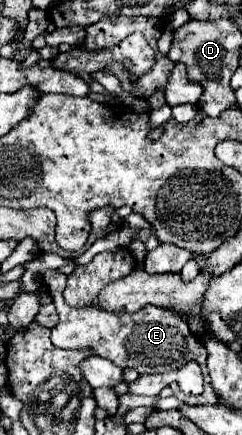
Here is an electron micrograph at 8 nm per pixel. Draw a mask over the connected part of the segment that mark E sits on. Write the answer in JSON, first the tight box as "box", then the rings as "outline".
{"box":[42,271,216,403],"outline":[[[46,271],[42,273],[42,281],[48,289],[48,295],[54,299],[56,311],[58,311],[58,325],[50,331],[50,339],[60,349],[88,349],[92,347],[100,357],[110,359],[118,367],[134,367],[140,375],[146,373],[166,373],[166,371],[178,371],[188,361],[196,361],[202,367],[204,373],[204,393],[196,397],[196,403],[216,403],[216,395],[210,387],[210,377],[206,369],[206,349],[202,341],[188,329],[188,325],[172,315],[166,309],[158,309],[154,305],[146,305],[146,309],[140,309],[138,313],[110,313],[108,309],[90,307],[88,311],[76,311],[70,309],[62,299],[64,285],[54,285],[60,281],[62,275],[58,271]]]}

